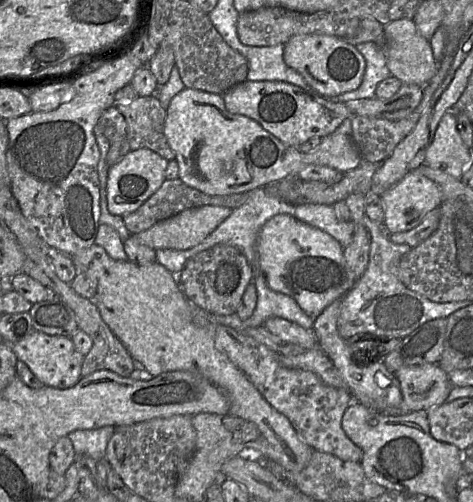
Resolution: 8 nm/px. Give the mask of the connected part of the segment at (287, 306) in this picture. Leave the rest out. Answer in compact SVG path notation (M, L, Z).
M259 261L254 283L257 291L257 303L253 314L245 320L239 318L236 313L231 315L210 314L214 316L216 323L244 330L262 326L269 318L279 317L297 323L306 329L313 328L314 319L307 315L292 297L269 288L260 269Z

